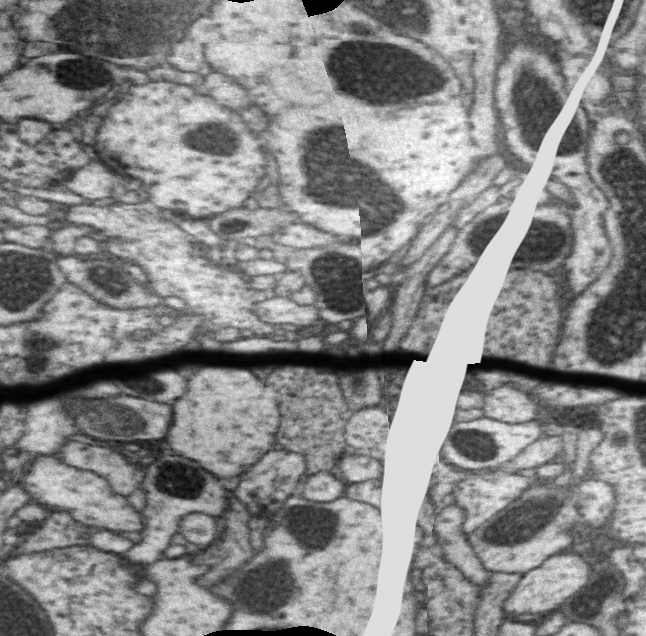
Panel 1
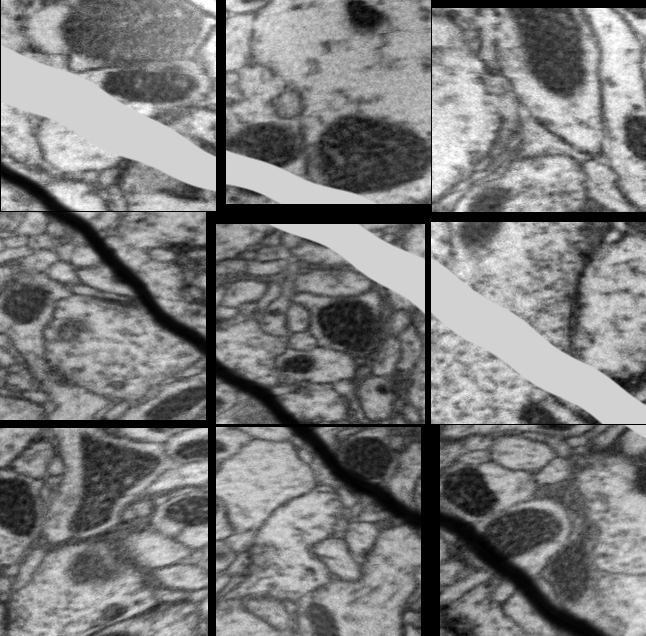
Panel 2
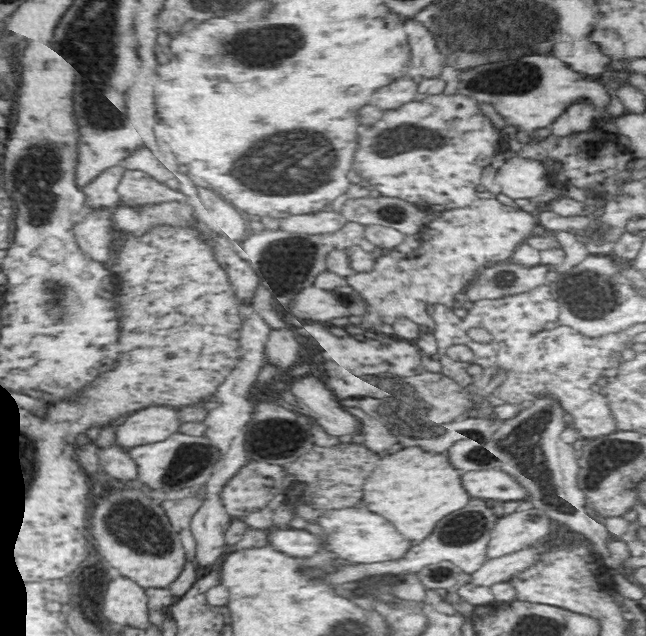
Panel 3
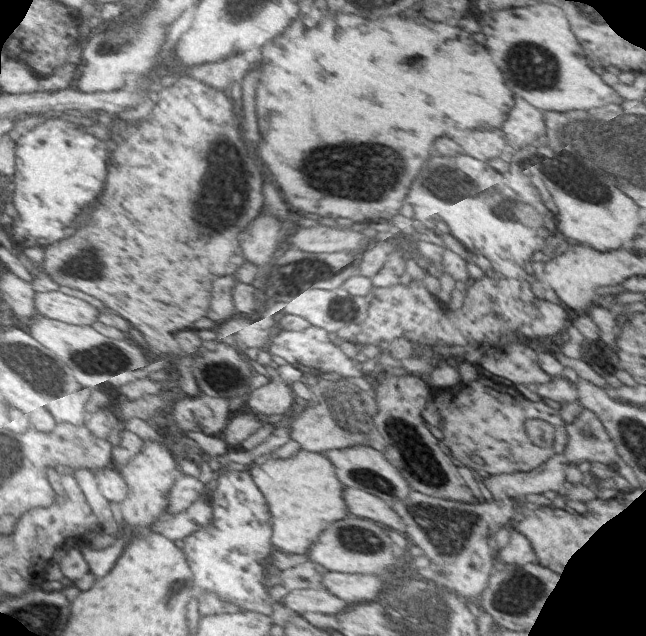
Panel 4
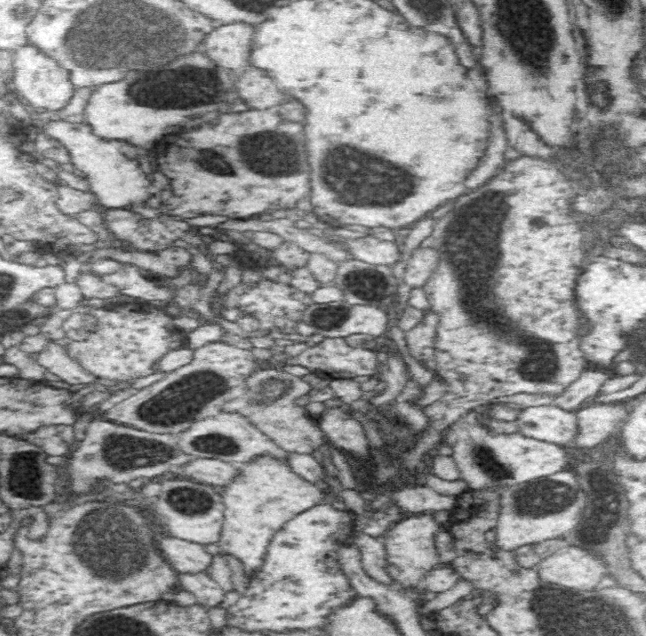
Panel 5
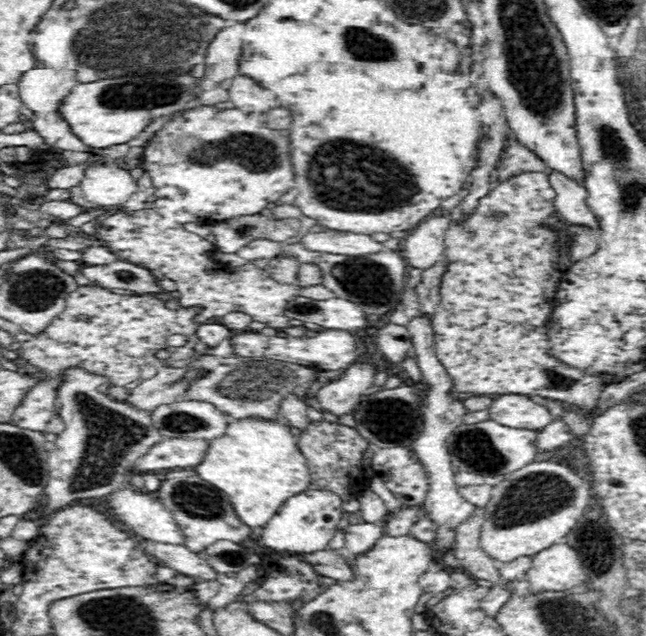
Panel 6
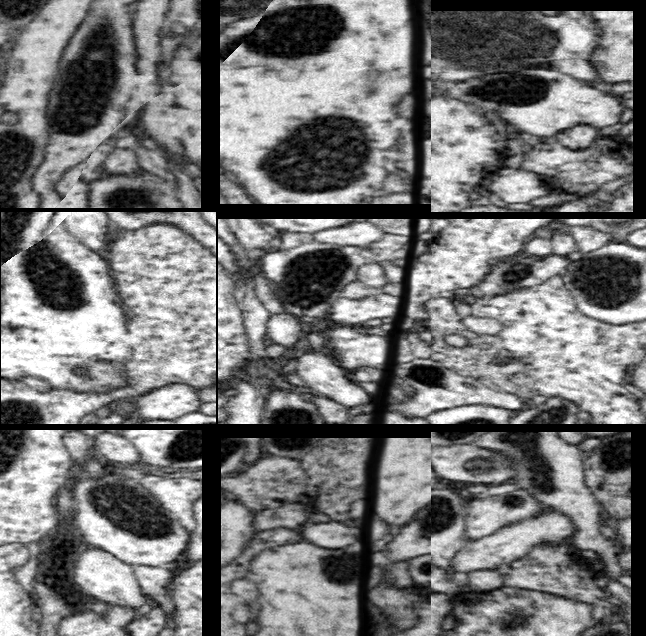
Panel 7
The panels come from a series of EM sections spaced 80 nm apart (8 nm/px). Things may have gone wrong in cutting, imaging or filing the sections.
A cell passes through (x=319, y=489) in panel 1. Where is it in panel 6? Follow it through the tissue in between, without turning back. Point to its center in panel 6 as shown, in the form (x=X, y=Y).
(x=358, y=539)

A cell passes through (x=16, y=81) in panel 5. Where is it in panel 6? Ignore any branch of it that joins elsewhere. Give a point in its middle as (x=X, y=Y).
(x=42, y=90)

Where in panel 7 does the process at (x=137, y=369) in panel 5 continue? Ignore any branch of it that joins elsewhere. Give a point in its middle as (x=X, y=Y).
(x=569, y=356)

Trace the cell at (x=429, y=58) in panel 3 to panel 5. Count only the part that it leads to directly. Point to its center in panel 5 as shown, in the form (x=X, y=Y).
(x=229, y=46)

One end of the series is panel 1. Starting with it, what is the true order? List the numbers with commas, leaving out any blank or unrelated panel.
1, 7, 3, 6, 2, 4, 5

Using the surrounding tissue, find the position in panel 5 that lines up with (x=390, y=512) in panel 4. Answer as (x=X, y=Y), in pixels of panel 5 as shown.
(x=178, y=463)

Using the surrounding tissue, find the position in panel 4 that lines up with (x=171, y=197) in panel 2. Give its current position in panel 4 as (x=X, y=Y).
(x=515, y=223)

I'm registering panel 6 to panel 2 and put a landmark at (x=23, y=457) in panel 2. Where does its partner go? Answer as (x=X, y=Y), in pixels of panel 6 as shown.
(x=27, y=415)

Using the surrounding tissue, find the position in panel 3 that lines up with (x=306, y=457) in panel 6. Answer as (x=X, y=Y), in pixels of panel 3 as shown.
(x=360, y=483)

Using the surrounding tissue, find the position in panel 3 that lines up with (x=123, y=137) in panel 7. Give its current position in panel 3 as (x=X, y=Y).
(x=139, y=156)

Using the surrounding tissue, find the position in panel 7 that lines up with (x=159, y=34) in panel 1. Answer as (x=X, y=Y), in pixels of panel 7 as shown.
(x=439, y=48)

